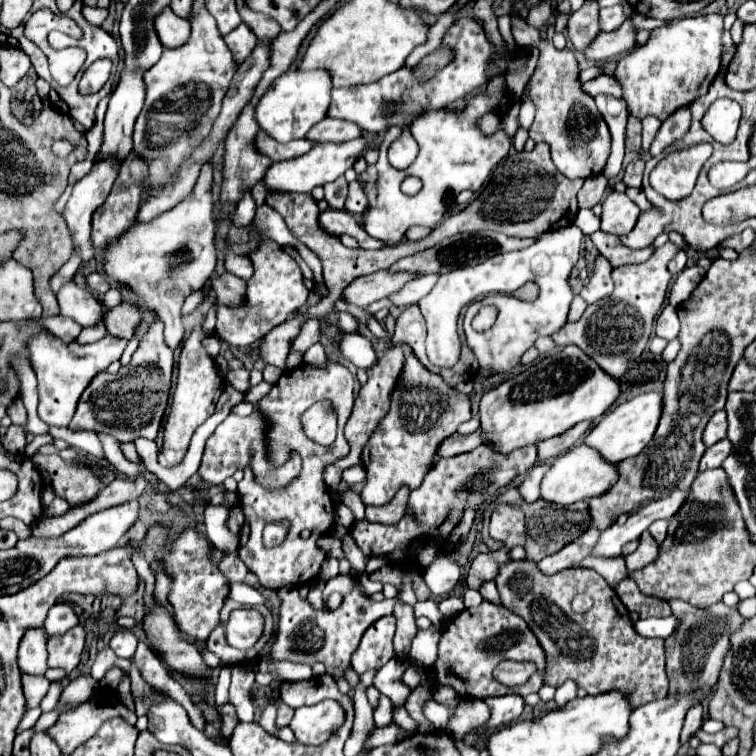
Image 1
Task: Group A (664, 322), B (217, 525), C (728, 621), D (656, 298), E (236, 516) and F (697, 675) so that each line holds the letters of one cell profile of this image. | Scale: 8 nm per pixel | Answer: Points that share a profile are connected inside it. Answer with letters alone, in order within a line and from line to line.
A
B
C F
D
E

